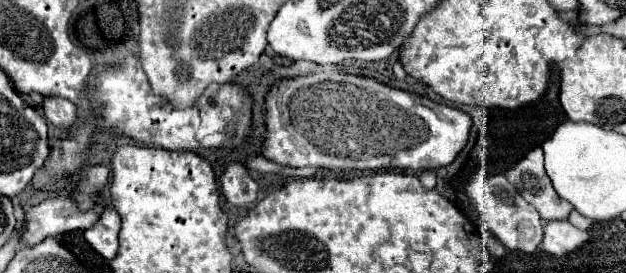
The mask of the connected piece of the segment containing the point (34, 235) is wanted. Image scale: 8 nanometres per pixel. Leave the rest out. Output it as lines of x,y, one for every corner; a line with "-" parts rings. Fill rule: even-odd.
67,196
47,198
37,206
29,208
23,220
17,224
21,244
35,246
47,236
57,236
73,230
87,230
103,212
103,206
95,206
87,212
79,212
77,204

